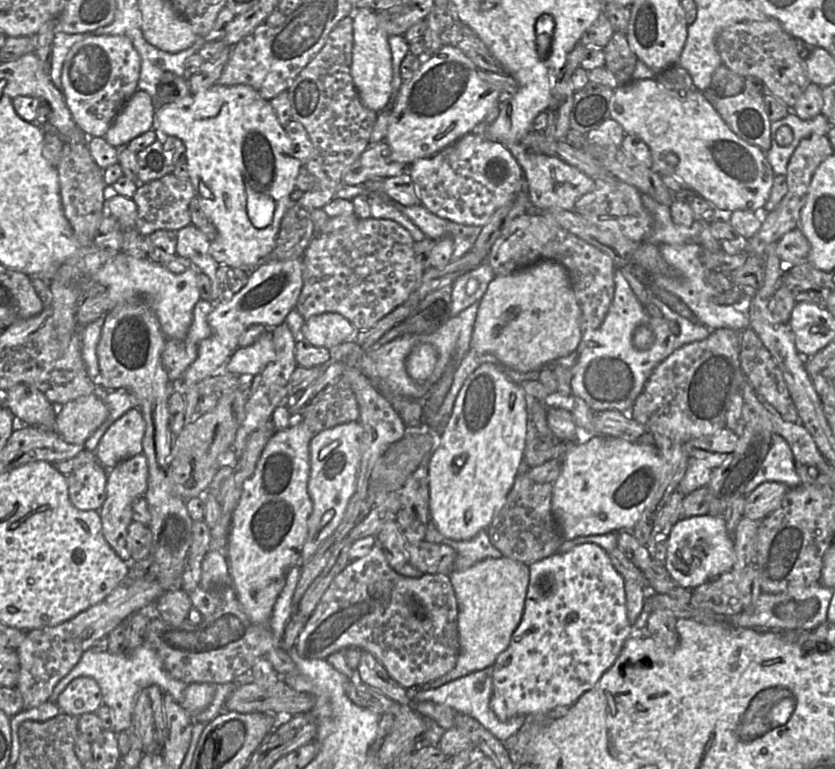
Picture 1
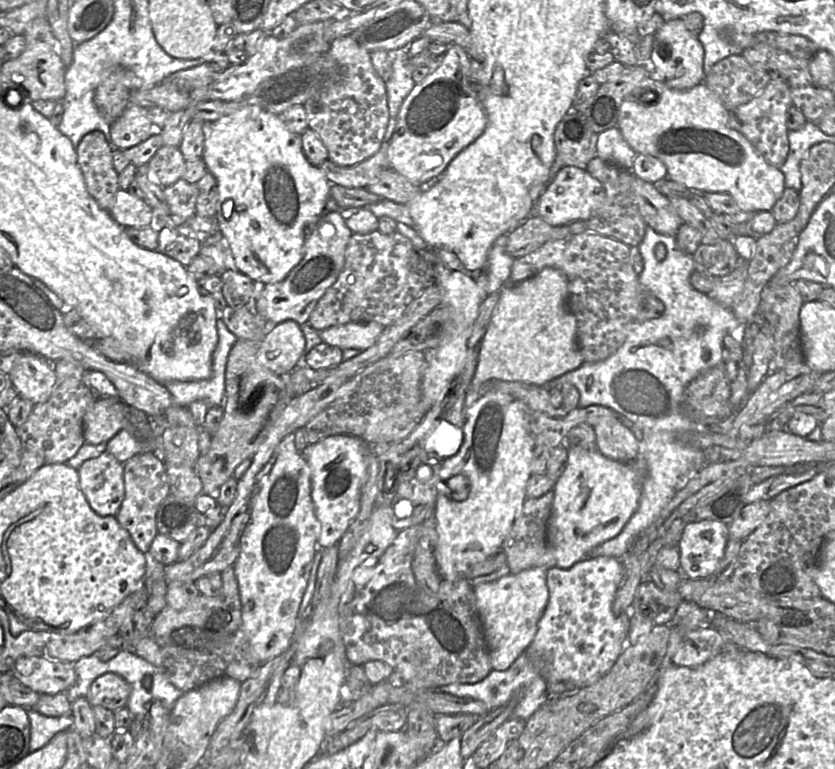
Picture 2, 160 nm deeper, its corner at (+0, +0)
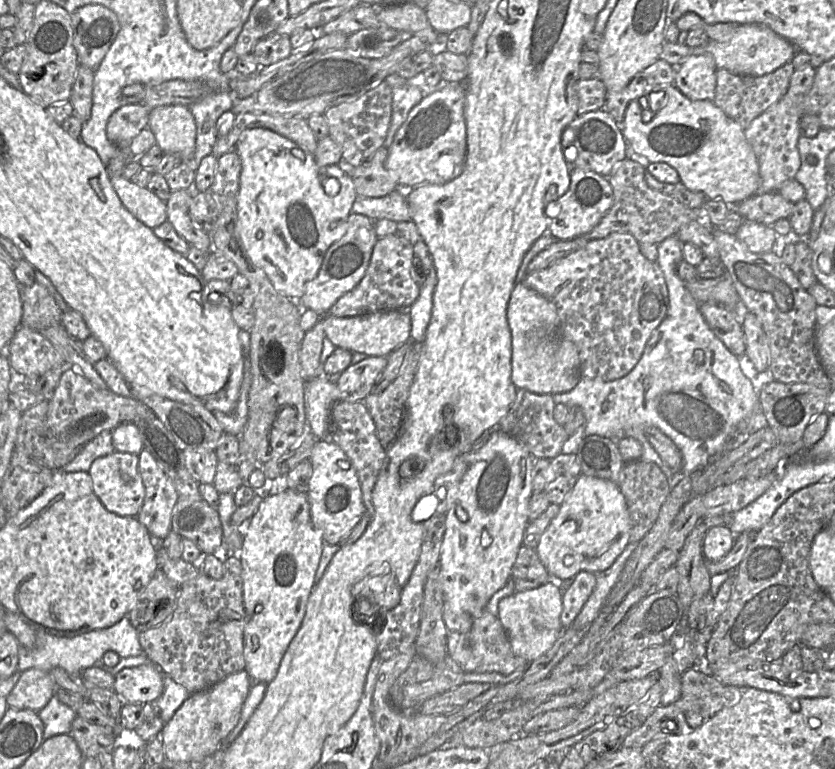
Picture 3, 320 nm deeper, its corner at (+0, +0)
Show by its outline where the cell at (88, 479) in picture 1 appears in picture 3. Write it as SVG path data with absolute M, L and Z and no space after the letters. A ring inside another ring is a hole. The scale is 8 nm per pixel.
M116 450L109 455L97 458L91 464L88 474L92 479L93 491L108 511L119 516L136 517L138 515L145 498L145 487L138 465L138 455Z

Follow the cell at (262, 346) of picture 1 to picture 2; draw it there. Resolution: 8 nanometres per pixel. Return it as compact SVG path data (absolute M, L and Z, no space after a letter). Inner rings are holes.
M285 320L266 334L257 352L258 362L278 375L290 373L302 363L306 340L300 324Z

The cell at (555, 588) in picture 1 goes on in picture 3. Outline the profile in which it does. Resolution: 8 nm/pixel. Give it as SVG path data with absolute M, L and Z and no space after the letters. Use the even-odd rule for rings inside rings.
M581 571L571 579L570 585L562 591L561 625L568 628L591 596L597 583L597 574Z

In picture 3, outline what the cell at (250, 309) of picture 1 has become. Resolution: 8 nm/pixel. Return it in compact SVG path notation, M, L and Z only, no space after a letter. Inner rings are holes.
M362 214L349 215L345 234L328 248L316 277L306 285L303 296L297 301L302 309L310 309L324 316L340 297L358 285L367 271L374 245L379 239L374 222Z

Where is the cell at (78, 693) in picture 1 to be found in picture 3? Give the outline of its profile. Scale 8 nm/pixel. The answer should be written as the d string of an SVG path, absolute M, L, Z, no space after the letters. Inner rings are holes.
M153 663L124 668L115 675L114 692L124 703L142 704L145 718L159 716L155 701L164 690L163 672Z

